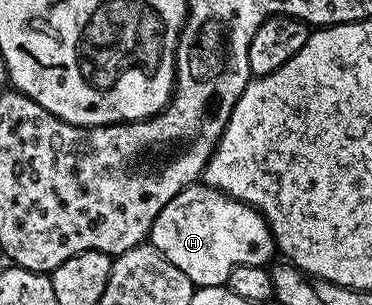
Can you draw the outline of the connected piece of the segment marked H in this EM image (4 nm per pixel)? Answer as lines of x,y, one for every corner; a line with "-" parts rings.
195,184
185,186
156,216
156,220
150,229
149,245
155,246
164,257
188,280
194,282
195,287
200,286
220,286
226,283
232,268
237,266
266,266
271,261
270,257
275,257
276,247
274,237
270,231
270,225
266,223
266,217
255,210
246,202
241,202
235,198
229,198
224,192
205,184

